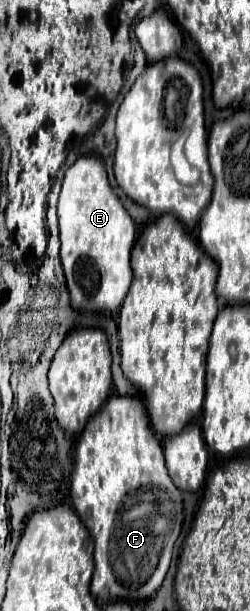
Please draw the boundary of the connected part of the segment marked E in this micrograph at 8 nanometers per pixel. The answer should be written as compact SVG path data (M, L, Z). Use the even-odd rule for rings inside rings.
M80 157L66 171L58 199L58 227L60 263L72 307L80 313L114 313L122 305L132 281L130 251L136 239L136 225L112 191L100 157Z

